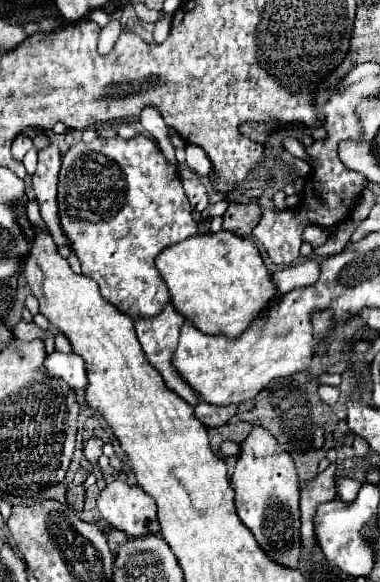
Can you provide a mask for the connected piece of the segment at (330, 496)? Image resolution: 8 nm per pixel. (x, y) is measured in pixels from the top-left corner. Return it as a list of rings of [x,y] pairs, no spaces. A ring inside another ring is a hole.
[[[330,464],[324,472],[314,478],[314,482],[306,482],[300,492],[300,520],[301,541],[307,550],[312,552],[314,548],[314,516],[318,504],[330,502],[336,498],[336,486],[334,486],[334,472],[336,464]]]

